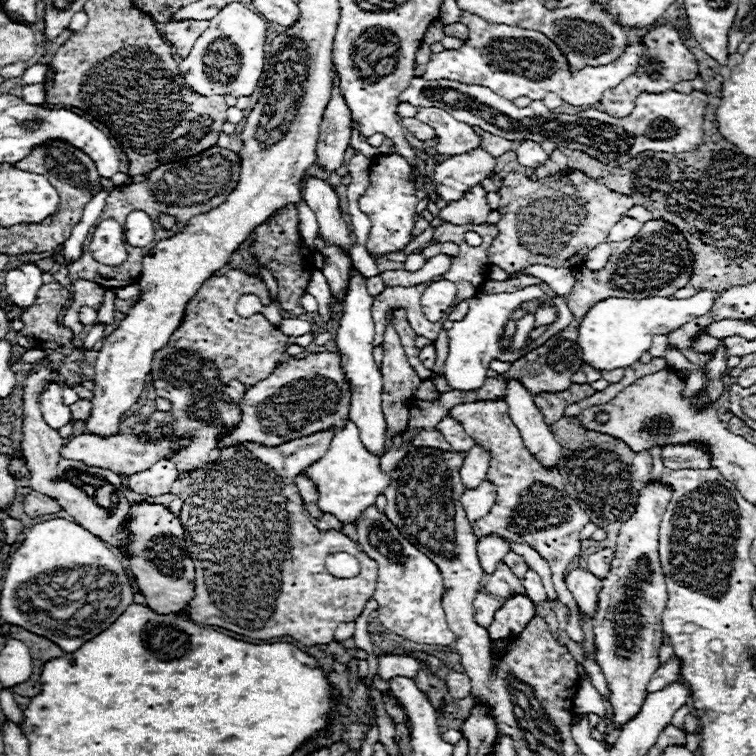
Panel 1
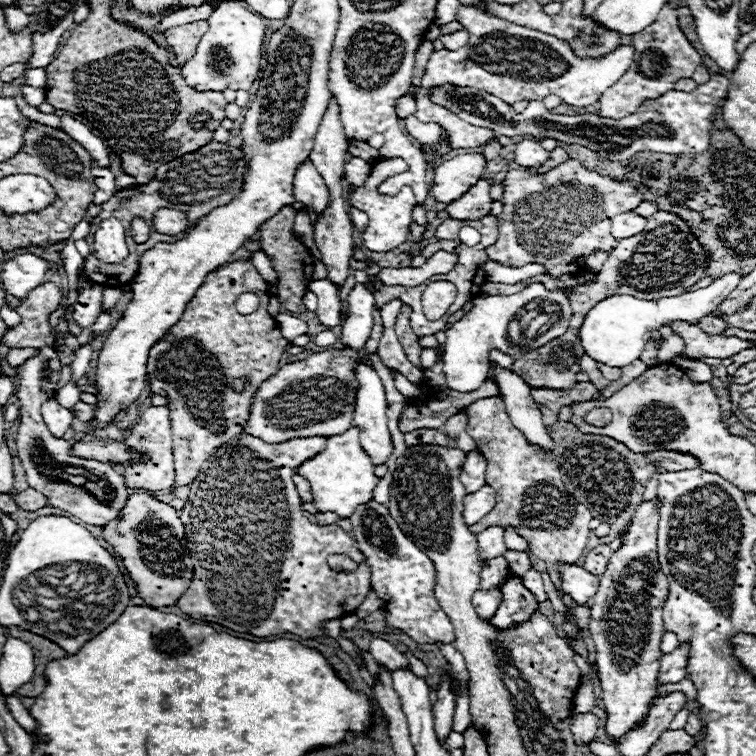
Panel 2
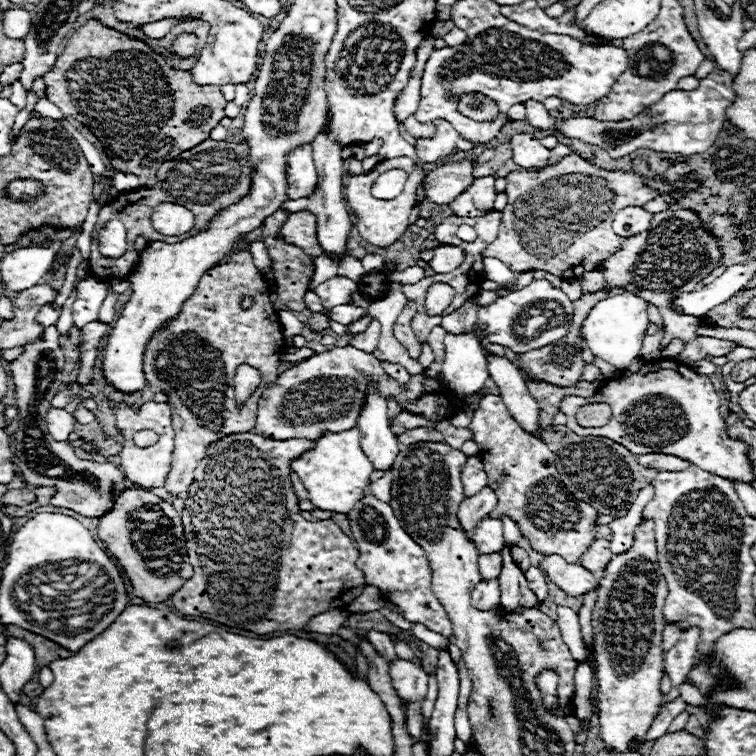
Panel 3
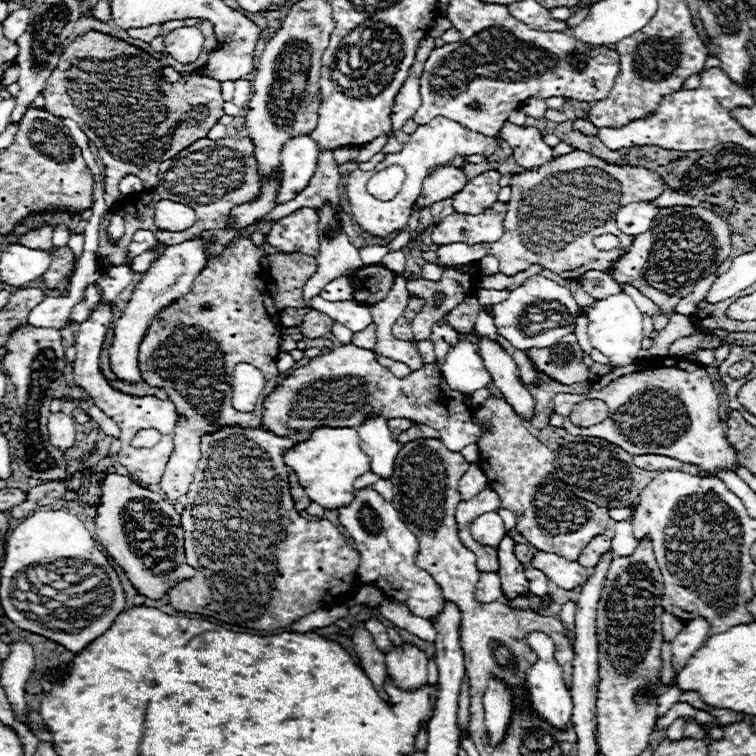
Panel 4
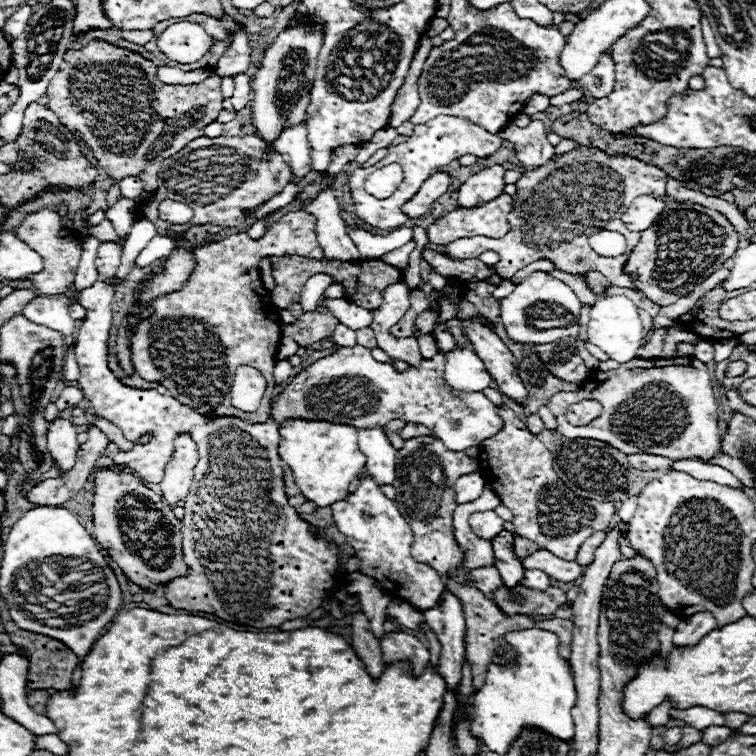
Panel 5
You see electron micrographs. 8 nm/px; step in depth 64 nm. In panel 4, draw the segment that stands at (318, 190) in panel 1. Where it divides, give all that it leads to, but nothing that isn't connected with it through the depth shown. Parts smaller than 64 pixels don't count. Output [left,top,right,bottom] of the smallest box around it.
[278,136,318,204]

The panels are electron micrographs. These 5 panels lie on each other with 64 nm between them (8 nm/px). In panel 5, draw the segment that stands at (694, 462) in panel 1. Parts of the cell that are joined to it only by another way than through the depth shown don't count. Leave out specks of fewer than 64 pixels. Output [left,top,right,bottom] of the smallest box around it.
[628,454,674,470]

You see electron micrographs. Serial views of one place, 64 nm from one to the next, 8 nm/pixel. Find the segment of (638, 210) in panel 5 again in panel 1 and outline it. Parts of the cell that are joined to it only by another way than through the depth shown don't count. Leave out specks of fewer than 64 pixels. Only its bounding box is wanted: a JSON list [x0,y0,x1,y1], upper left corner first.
[608,218,642,242]

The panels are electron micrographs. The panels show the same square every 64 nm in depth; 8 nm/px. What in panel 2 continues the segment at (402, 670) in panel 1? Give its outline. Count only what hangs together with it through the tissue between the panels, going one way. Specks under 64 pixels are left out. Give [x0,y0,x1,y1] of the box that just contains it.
[370,638,410,672]

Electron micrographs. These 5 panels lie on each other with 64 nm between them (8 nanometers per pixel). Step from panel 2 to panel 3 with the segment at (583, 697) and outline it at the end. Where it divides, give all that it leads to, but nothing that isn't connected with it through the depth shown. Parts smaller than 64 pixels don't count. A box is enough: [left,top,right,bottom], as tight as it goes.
[558,606,586,662]

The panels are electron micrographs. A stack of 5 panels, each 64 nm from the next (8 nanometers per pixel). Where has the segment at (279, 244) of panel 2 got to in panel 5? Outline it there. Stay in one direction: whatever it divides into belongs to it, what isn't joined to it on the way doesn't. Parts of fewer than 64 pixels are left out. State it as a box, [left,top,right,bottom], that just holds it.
[270,256,332,308]

